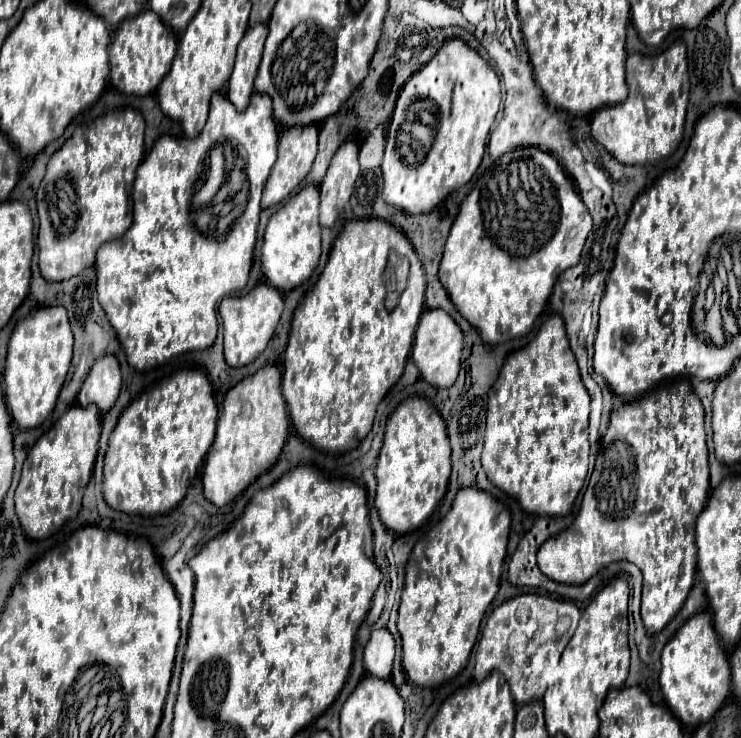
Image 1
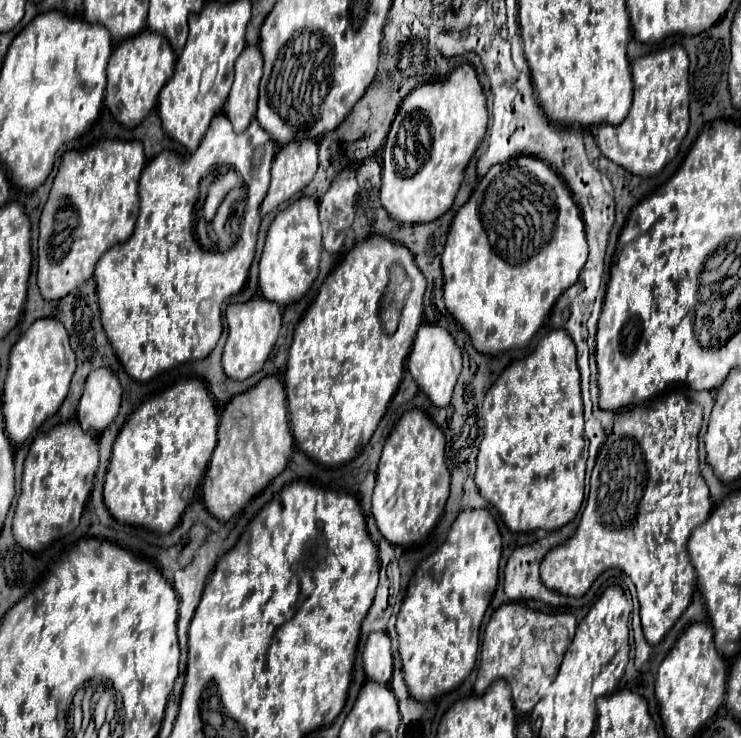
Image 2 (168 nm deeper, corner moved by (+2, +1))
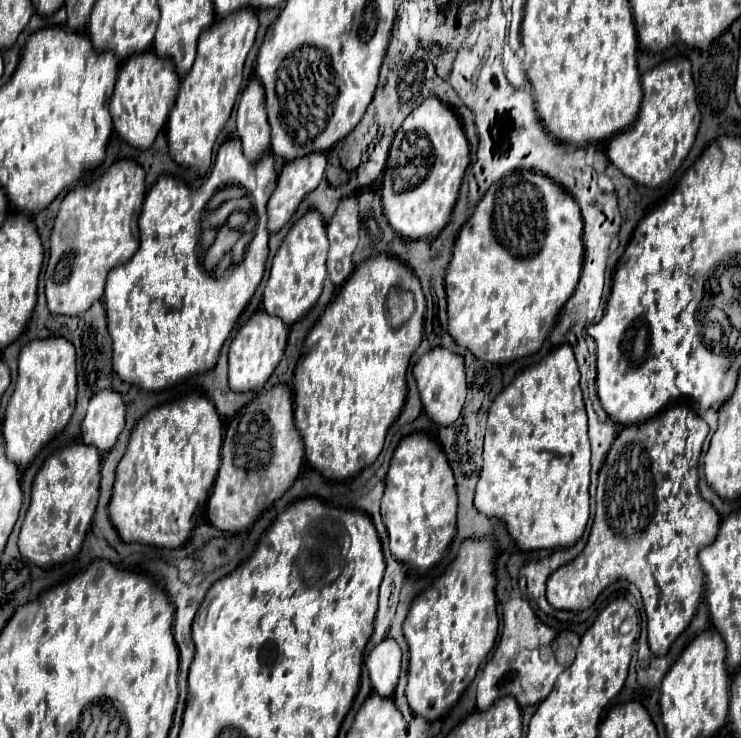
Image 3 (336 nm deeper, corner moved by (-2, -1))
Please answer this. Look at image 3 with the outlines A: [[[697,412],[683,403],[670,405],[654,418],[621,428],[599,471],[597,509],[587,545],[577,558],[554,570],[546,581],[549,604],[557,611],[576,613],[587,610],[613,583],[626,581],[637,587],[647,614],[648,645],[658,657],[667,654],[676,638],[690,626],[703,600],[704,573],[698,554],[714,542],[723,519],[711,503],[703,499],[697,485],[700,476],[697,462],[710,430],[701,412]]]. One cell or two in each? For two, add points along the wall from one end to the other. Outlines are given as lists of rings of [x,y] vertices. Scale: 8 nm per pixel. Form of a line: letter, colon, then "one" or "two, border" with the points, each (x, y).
A: one

